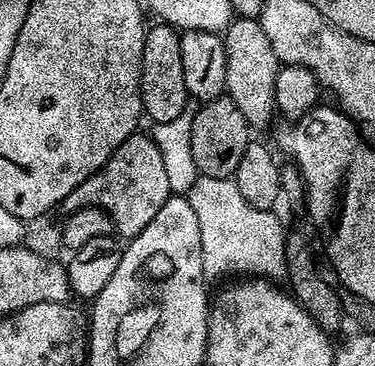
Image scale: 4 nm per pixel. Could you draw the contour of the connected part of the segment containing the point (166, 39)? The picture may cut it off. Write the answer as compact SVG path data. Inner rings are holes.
M156 23L143 35L143 54L139 68L139 98L146 120L154 124L172 122L188 112L189 94L185 87L185 71L181 68L181 33L173 25Z

